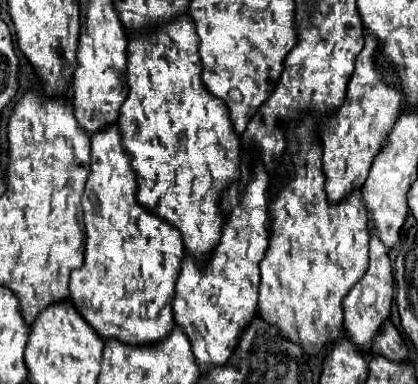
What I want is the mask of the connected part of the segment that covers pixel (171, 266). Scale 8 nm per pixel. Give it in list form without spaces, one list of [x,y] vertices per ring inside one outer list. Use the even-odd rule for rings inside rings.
[[[108,125],[104,131],[92,135],[92,173],[82,195],[86,229],[84,265],[70,275],[70,301],[102,341],[116,339],[126,345],[154,345],[174,329],[174,283],[178,279],[184,243],[176,227],[146,211],[134,195],[136,175],[130,169],[130,157],[122,151],[118,125]]]

